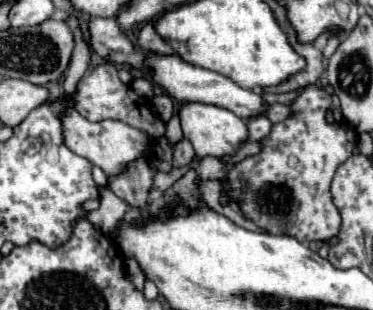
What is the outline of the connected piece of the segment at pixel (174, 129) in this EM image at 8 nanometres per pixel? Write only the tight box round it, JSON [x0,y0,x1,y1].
[166,114,182,144]

